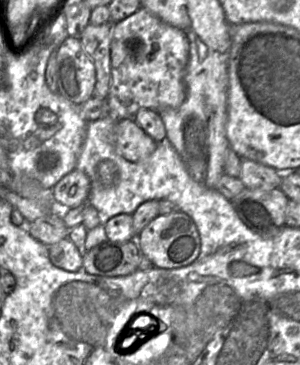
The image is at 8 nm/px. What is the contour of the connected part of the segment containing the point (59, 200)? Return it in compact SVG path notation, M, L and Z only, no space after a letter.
M78 169L64 175L52 187L55 203L63 209L76 207L85 202L90 189L90 178Z

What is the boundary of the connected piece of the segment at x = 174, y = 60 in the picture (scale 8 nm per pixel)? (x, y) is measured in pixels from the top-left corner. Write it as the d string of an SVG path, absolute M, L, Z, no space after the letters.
M140 7L134 14L125 18L124 20L113 24L110 43L110 58L111 58L111 84L107 100L111 108L111 116L115 119L133 118L141 108L162 110L162 109L177 109L181 106L186 98L186 84L185 72L189 59L189 41L182 30L177 27L171 26L157 16L152 14L147 9Z

